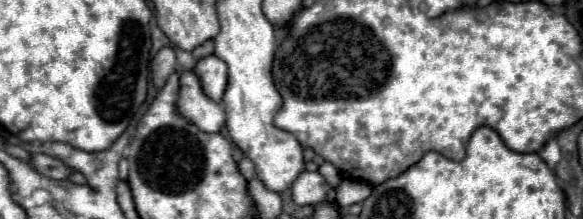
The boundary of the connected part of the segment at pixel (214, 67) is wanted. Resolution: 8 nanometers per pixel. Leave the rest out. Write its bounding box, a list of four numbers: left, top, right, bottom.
[196,55,226,101]

